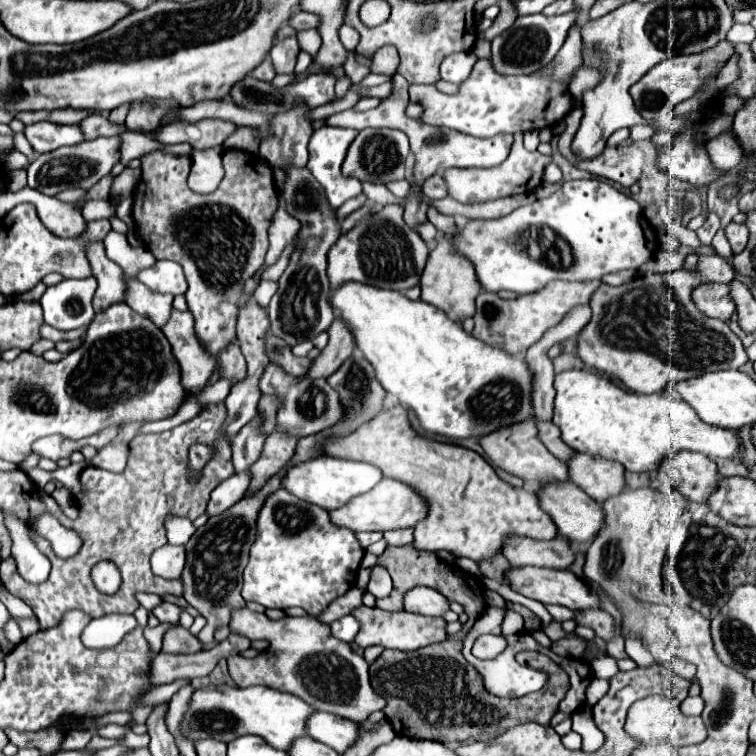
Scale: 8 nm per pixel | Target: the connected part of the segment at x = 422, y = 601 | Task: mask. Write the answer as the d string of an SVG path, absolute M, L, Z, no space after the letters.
M414 587L406 593L404 609L410 613L420 615L432 615L440 617L444 611L448 611L448 599L444 599L438 591L428 587Z

